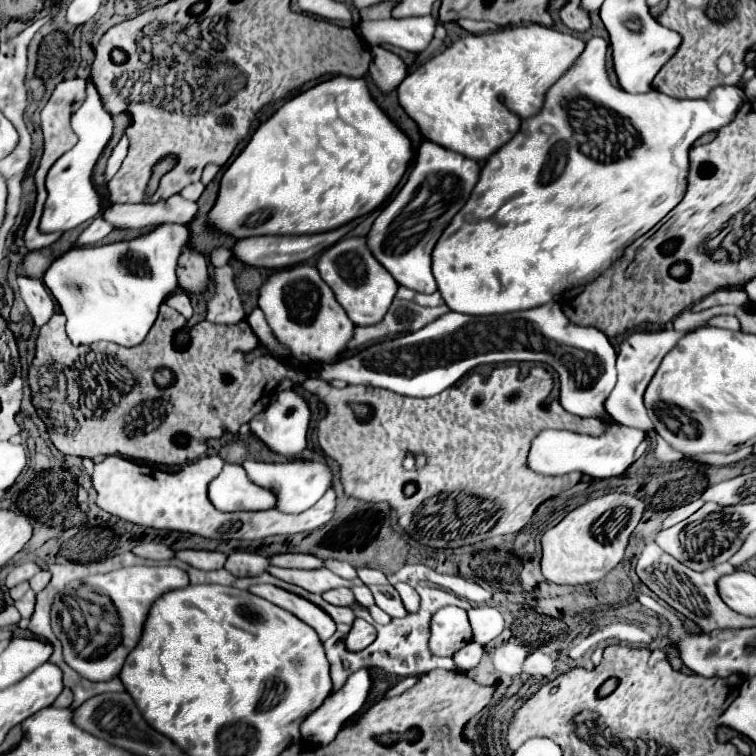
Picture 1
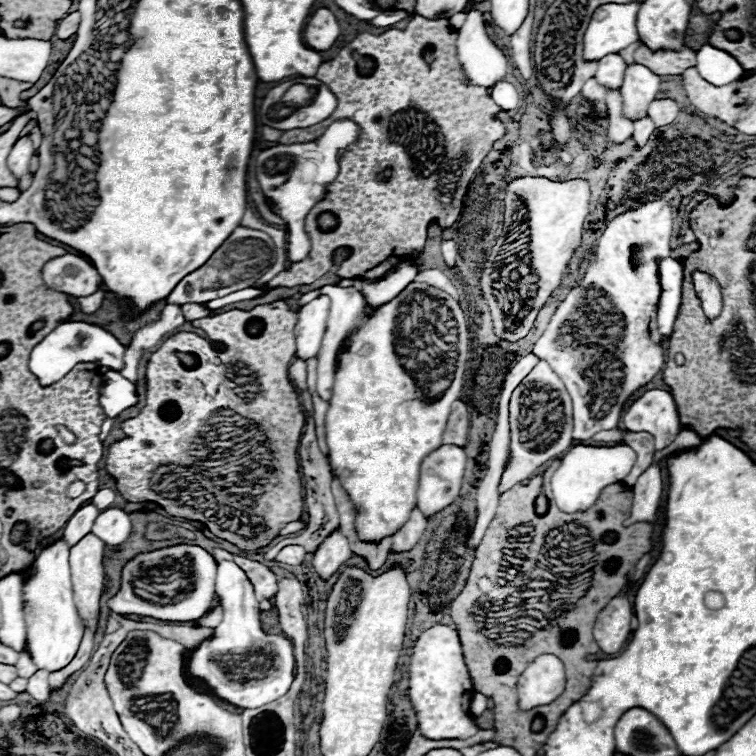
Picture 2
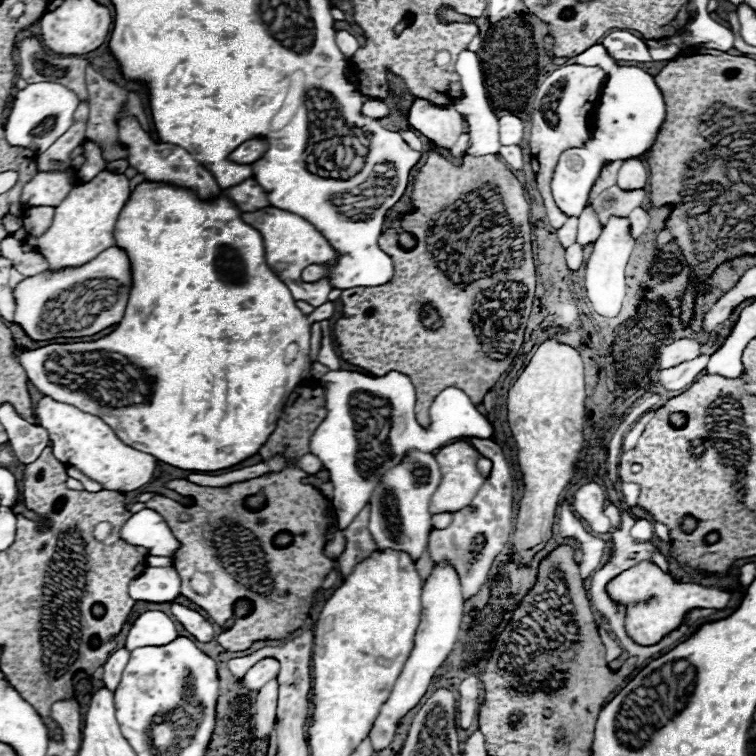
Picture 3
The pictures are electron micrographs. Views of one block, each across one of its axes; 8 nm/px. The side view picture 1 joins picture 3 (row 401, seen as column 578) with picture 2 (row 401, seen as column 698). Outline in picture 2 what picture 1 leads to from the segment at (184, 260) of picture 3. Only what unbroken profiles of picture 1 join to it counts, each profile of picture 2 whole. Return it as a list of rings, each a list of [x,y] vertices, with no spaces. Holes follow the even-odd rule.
[[[109,370],[103,374],[103,384],[100,388],[100,406],[106,418],[116,418],[122,410],[134,406],[138,402],[136,386],[120,376],[118,372]]]

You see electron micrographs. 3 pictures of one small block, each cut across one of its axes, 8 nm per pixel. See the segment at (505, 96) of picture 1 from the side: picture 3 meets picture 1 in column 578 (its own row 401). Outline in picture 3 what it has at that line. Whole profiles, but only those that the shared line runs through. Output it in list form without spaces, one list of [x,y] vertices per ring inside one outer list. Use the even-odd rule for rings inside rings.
[[[42,398],[38,402],[34,414],[36,414],[38,424],[48,430],[54,456],[62,464],[74,466],[84,476],[88,476],[90,480],[102,484],[104,490],[130,492],[130,490],[144,486],[154,476],[156,458],[150,456],[150,454],[138,452],[132,446],[124,444],[112,432],[112,428],[108,424],[104,424],[104,420],[100,420],[98,416],[80,412],[76,406],[62,404],[62,402],[56,402],[56,400],[50,400],[50,398]]]

